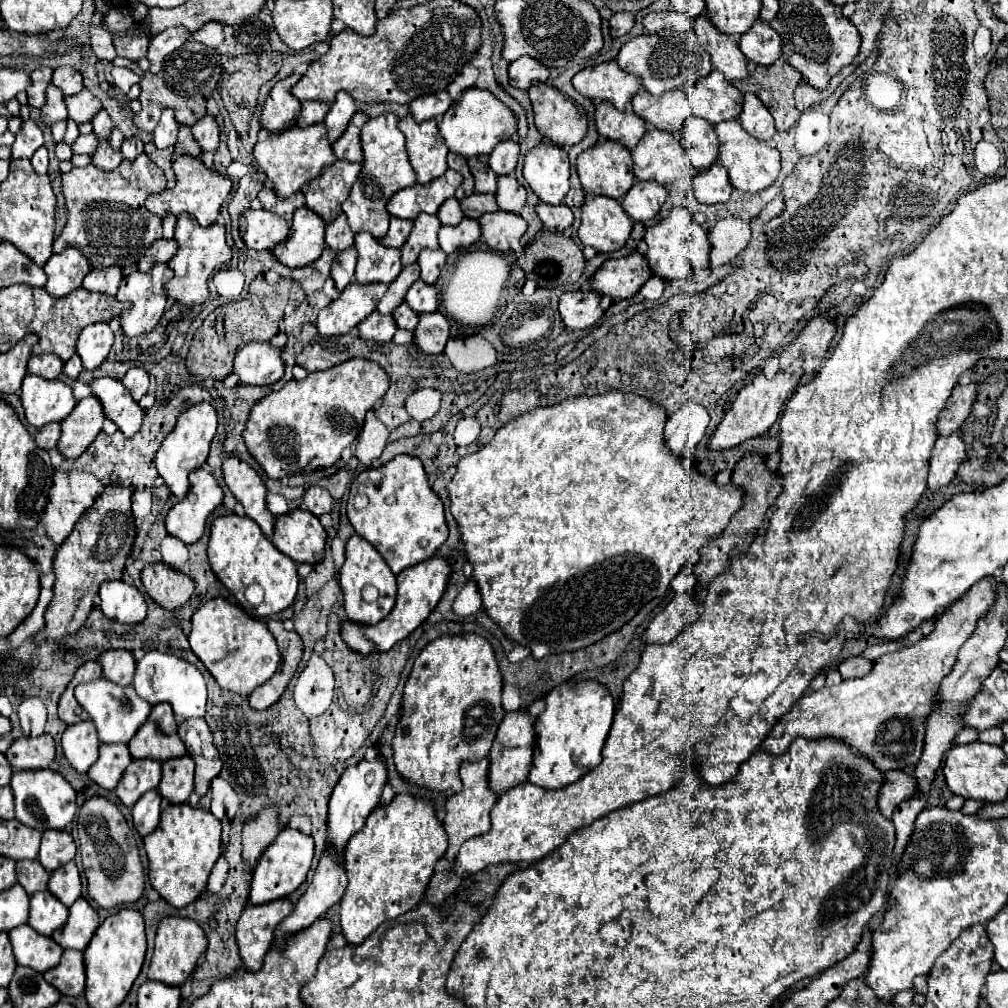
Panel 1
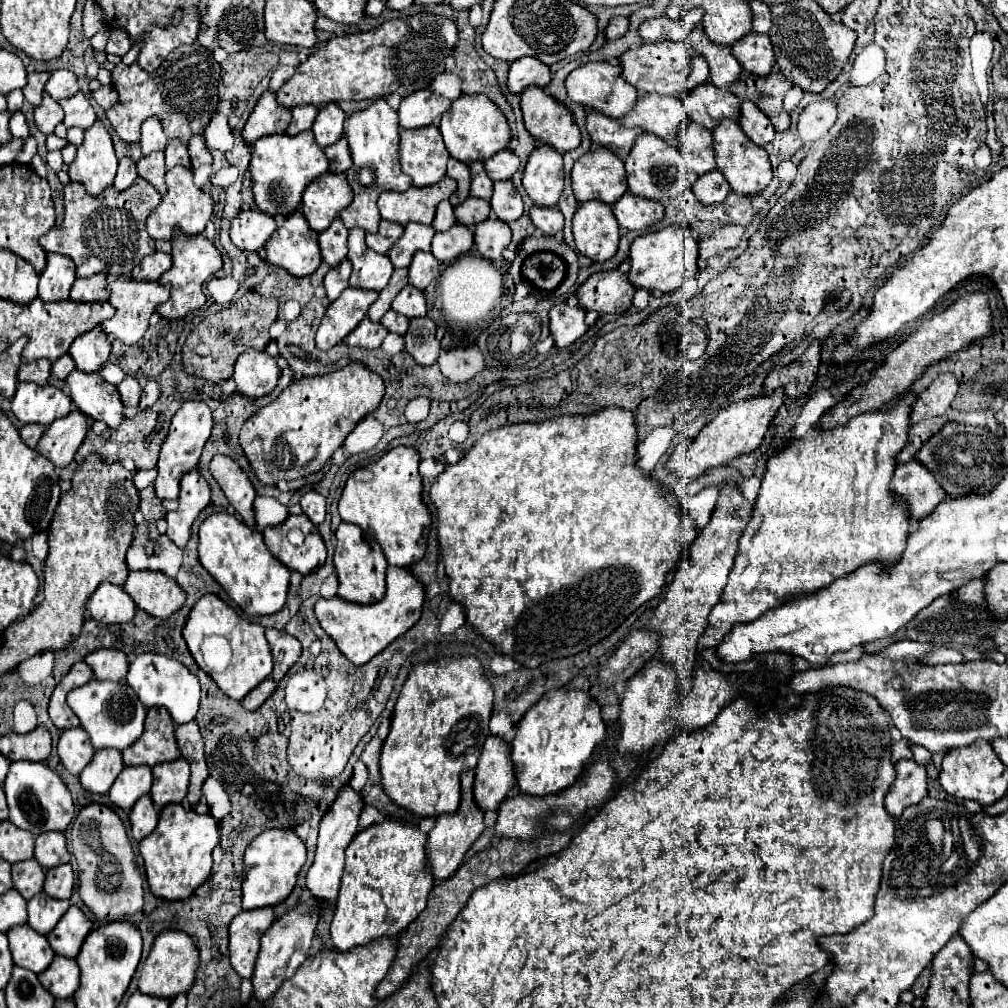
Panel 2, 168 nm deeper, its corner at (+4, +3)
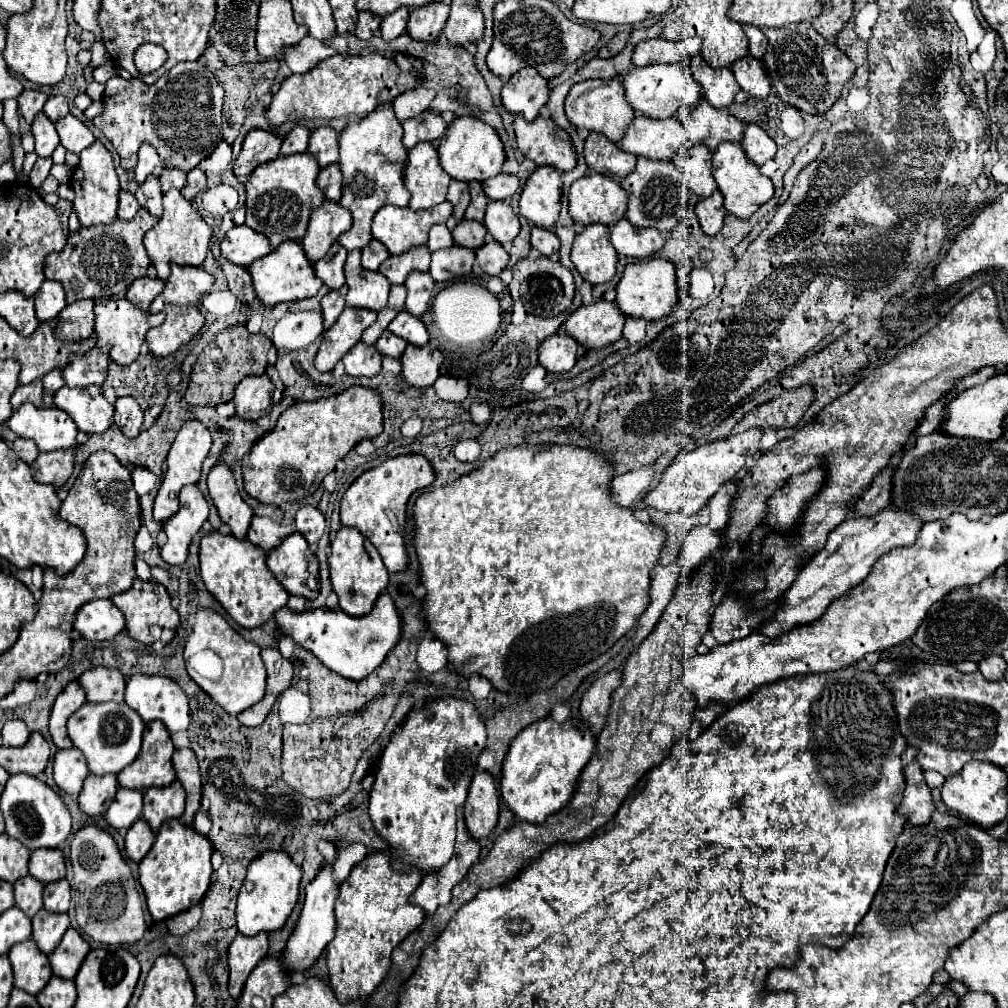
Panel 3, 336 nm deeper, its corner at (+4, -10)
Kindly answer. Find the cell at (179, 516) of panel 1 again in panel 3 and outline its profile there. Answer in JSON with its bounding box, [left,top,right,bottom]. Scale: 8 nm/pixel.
[160,486,208,566]

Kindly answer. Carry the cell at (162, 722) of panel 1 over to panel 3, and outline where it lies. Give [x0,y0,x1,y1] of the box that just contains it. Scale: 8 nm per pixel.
[118,722,176,790]

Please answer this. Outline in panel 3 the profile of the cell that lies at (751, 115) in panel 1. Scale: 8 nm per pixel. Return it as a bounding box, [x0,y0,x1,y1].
[742,124,776,166]

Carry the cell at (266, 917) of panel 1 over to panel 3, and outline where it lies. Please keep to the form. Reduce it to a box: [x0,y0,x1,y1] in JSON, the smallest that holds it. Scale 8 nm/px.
[228,932,268,1000]

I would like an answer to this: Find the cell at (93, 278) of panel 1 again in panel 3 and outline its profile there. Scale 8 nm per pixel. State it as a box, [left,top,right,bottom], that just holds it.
[56,300,94,342]

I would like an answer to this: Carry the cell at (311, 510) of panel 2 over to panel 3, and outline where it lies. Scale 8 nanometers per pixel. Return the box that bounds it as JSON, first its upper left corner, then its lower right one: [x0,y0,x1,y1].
[296,506,324,544]

